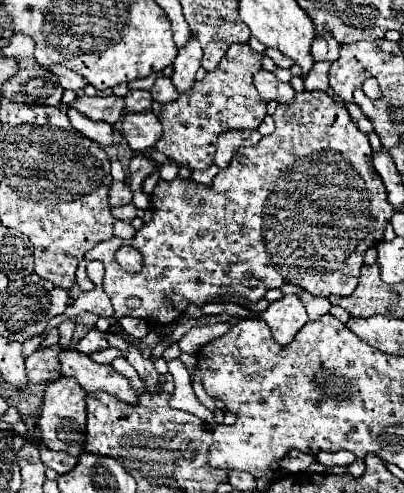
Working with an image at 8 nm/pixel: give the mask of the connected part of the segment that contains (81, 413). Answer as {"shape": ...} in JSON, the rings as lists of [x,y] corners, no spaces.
{"shape":[[[60,377],[58,381],[46,385],[38,427],[48,449],[64,451],[72,457],[82,453],[82,443],[86,441],[86,395],[88,393],[70,377]]]}

